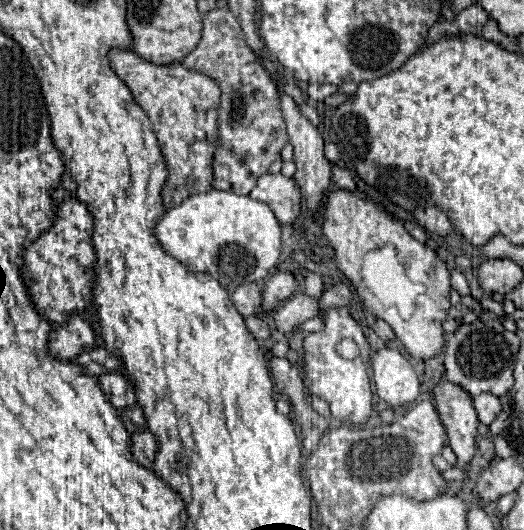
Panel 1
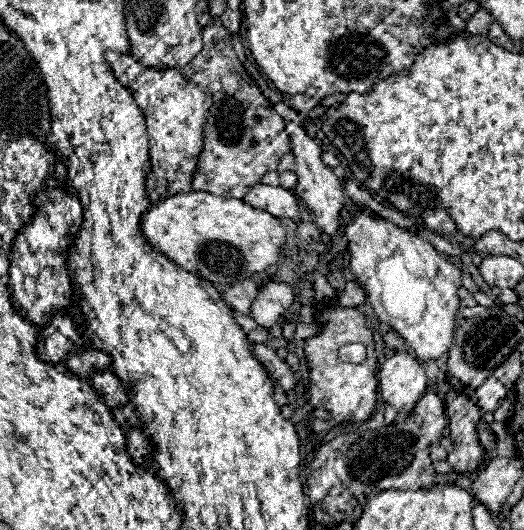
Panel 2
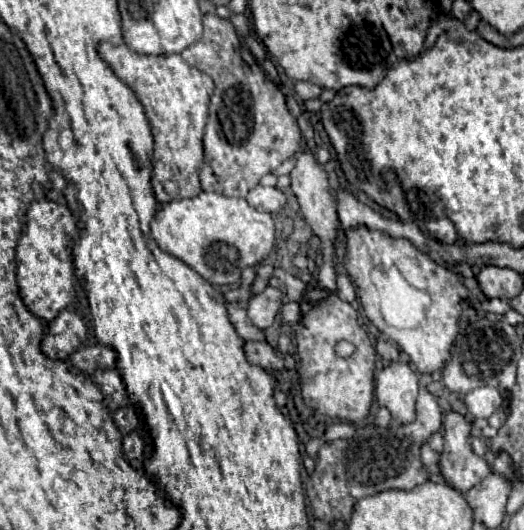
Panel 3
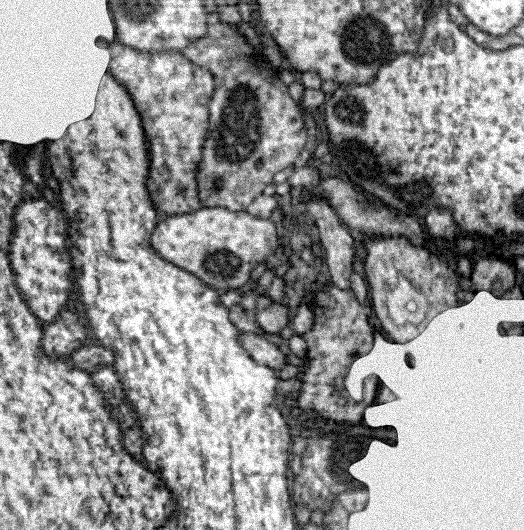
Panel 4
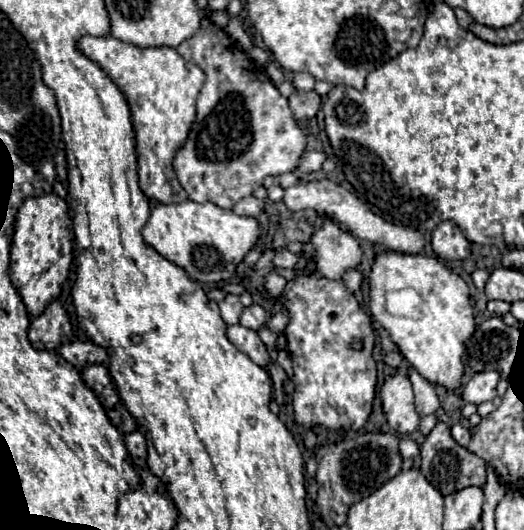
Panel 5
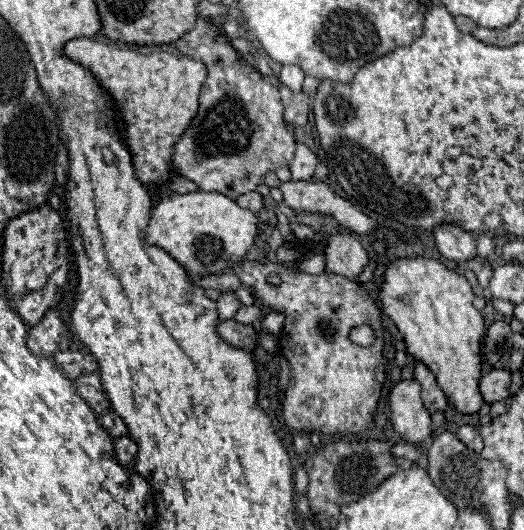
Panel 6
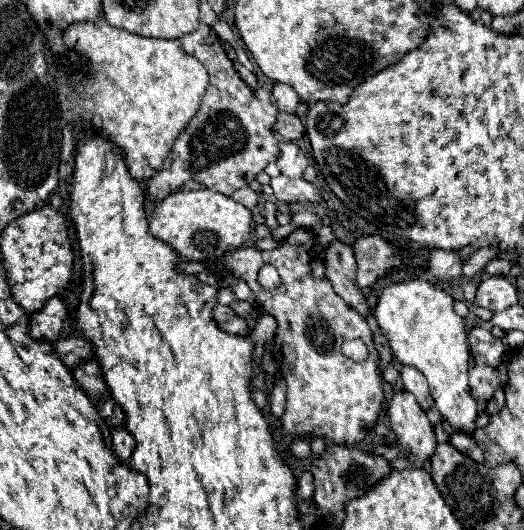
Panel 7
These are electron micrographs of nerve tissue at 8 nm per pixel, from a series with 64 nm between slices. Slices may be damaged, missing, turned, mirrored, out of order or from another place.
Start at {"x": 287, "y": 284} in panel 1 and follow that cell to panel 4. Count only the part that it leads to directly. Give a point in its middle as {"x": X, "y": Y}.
{"x": 272, "y": 321}

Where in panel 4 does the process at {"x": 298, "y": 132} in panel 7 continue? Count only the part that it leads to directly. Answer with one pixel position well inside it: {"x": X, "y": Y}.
{"x": 312, "y": 100}

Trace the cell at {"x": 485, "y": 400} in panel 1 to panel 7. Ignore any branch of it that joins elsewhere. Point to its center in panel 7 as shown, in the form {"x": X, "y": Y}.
{"x": 483, "y": 380}

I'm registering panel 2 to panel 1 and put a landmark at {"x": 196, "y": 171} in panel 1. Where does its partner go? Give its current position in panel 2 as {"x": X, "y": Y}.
{"x": 184, "y": 172}

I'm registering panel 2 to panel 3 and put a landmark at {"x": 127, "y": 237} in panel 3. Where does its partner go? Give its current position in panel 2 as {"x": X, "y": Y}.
{"x": 117, "y": 230}

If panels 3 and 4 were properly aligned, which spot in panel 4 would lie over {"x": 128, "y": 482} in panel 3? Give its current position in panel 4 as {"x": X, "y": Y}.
{"x": 133, "y": 473}

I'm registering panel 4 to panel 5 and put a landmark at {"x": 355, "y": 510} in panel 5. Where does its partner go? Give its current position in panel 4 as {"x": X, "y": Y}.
{"x": 338, "y": 498}

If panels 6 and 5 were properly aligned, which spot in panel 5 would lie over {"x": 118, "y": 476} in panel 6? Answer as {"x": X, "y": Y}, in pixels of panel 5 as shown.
{"x": 128, "y": 473}

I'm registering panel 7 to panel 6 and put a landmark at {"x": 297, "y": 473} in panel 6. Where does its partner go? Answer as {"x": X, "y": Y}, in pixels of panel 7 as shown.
{"x": 301, "y": 471}

